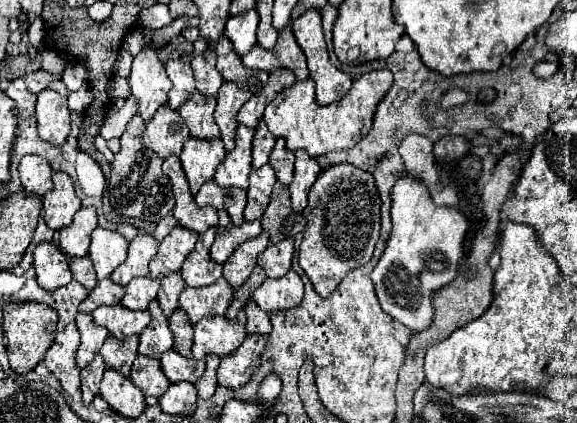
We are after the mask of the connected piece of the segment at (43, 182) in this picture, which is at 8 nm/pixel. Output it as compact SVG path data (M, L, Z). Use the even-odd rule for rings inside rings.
M22 157L18 171L26 193L36 193L38 197L44 197L48 191L52 191L52 167L42 157Z

